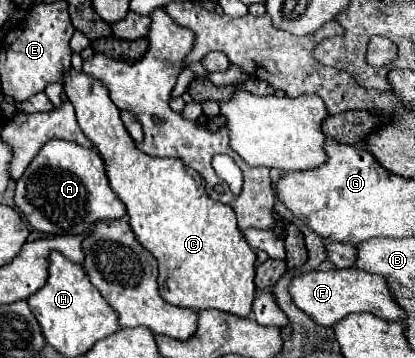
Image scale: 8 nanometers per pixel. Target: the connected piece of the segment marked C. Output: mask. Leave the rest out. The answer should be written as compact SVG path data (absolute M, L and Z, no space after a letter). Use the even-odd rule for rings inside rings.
M68 69L62 87L76 109L80 129L104 157L110 187L126 205L136 239L158 261L160 295L176 307L194 311L220 309L248 317L256 293L256 253L244 241L234 211L210 201L204 191L204 179L180 159L158 159L138 151L120 121L118 107L114 107L98 79L84 71Z

